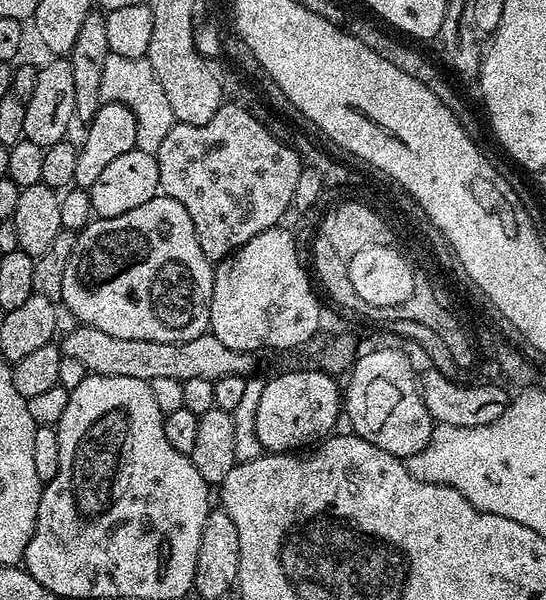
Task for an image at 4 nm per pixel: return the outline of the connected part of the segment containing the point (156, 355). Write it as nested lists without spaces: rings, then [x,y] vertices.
[[[76,325],[76,328],[62,342],[63,354],[76,358],[93,375],[106,377],[126,377],[127,379],[153,379],[154,377],[174,377],[185,383],[190,377],[206,377],[210,380],[235,375],[251,376],[256,371],[257,356],[250,351],[230,349],[222,345],[218,337],[205,333],[190,341],[138,341],[130,337],[114,337],[102,333],[102,329]]]

